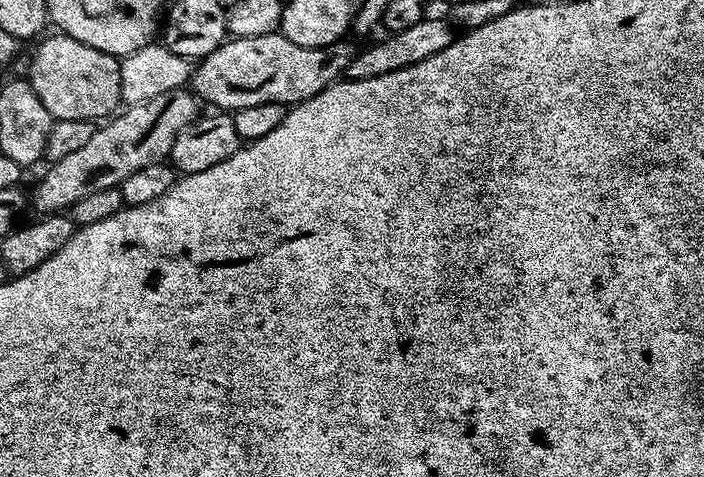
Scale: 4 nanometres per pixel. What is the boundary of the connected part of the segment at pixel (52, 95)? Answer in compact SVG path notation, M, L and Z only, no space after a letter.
M45 35L39 41L41 44L32 56L32 76L30 75L31 86L52 115L53 121L82 118L96 122L111 117L122 104L120 60L102 50L94 50L94 46L78 42L78 38L55 35Z

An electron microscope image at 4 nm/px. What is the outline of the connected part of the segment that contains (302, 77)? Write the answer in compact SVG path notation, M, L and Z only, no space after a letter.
M279 32L259 38L228 38L195 65L190 87L205 105L213 104L216 110L262 106L262 102L295 106L337 83L347 73L353 55L348 42L321 48L298 46Z

